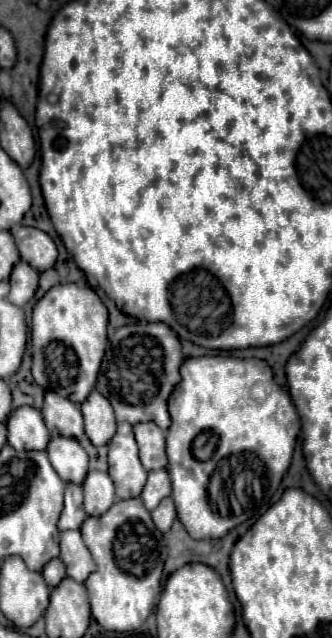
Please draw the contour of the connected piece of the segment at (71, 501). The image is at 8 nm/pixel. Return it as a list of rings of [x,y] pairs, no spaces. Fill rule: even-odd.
[[[67,485],[65,491],[65,507],[59,517],[59,531],[69,531],[69,529],[79,529],[81,523],[85,521],[87,513],[83,511],[83,489],[81,485]]]

